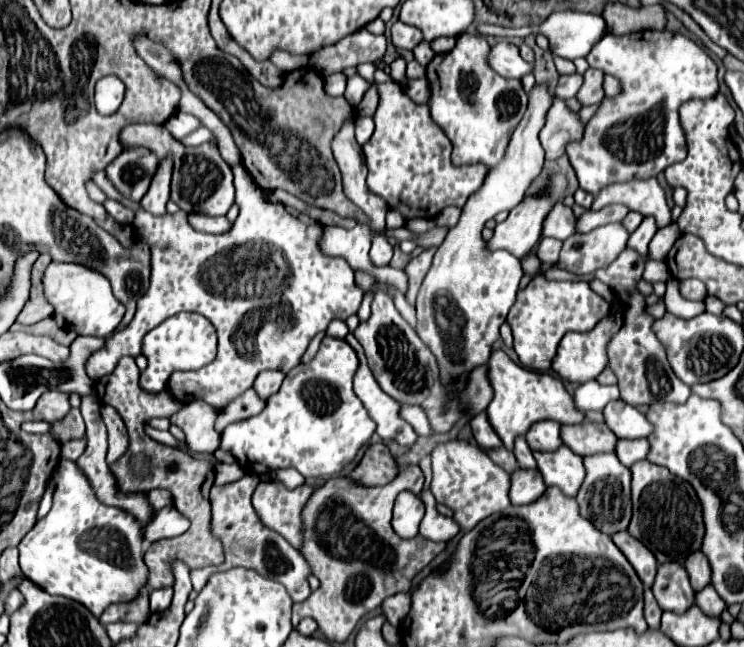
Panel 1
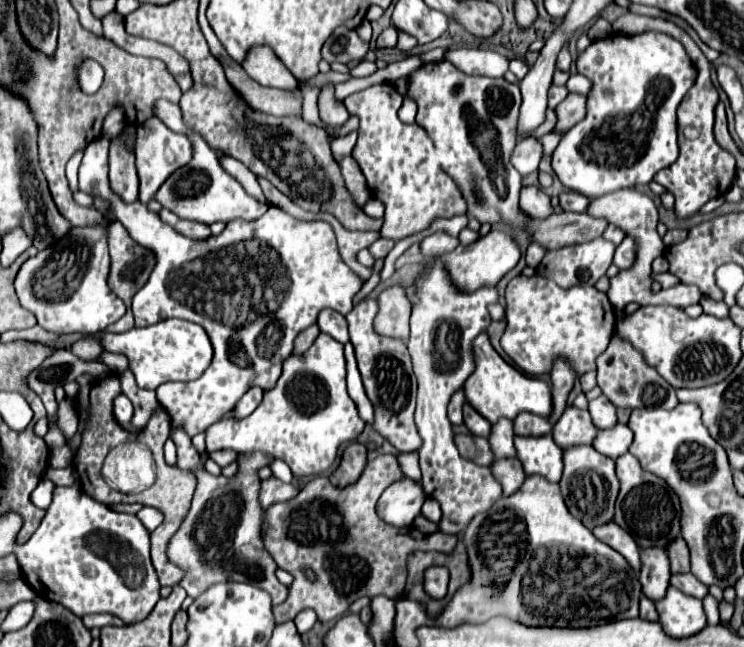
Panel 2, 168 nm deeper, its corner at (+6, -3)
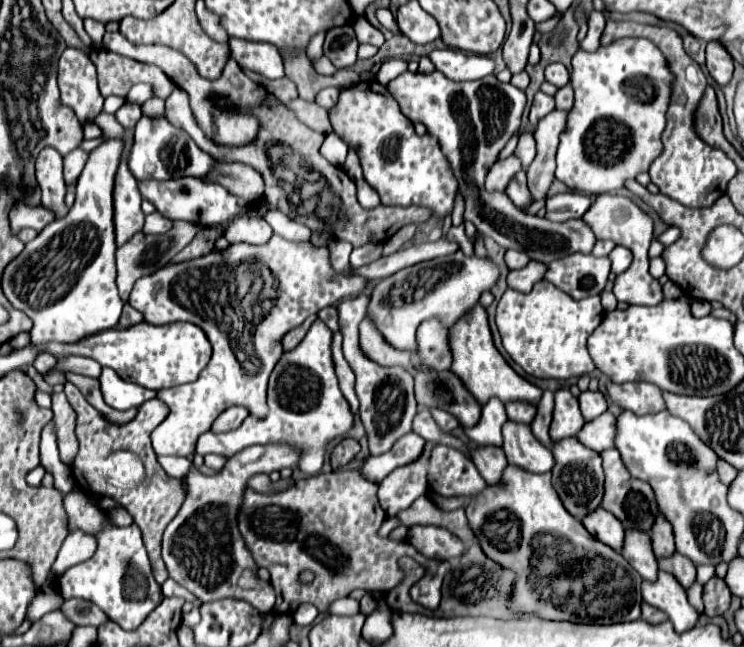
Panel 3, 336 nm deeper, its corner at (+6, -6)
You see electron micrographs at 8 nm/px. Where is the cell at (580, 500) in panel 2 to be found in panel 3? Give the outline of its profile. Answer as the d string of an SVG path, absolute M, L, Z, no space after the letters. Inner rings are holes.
M575 438L571 440L559 440L559 444L553 446L553 456L555 456L555 468L551 470L553 486L567 508L567 512L575 518L583 518L587 512L595 510L601 506L603 498L603 468L601 468L601 456L597 452L591 452L583 444L579 444Z

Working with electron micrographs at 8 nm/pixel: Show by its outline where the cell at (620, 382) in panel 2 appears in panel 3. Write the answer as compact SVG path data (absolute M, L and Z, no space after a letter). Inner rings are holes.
M625 382L625 384L607 384L609 396L623 410L631 410L635 414L657 414L665 410L661 390L649 382Z

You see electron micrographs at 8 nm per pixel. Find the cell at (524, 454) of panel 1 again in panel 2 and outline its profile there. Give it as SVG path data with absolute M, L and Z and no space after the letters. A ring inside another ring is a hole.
M499 419L499 423L495 423L491 427L491 435L489 435L489 443L491 449L495 453L497 459L505 459L505 457L515 457L515 447L513 447L513 421L509 419Z

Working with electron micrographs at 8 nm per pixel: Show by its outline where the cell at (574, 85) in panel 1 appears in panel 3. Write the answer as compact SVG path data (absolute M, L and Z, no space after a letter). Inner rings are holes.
M537 92L535 94L535 100L533 100L533 106L531 106L531 112L529 112L529 122L535 126L543 116L547 116L551 110L555 108L555 100L553 96L547 96L543 92Z

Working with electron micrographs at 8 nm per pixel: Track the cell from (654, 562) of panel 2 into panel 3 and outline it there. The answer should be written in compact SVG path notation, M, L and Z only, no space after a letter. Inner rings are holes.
M625 530L625 542L623 542L623 552L625 560L641 574L645 580L655 580L657 578L657 560L651 548L651 538L647 532L635 532L635 530Z

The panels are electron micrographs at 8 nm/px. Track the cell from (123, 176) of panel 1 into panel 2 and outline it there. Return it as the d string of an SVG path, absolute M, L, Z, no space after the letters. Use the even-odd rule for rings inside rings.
M111 141L109 147L109 181L113 193L117 193L123 201L137 201L139 177L135 169L135 155L129 153L121 141Z

